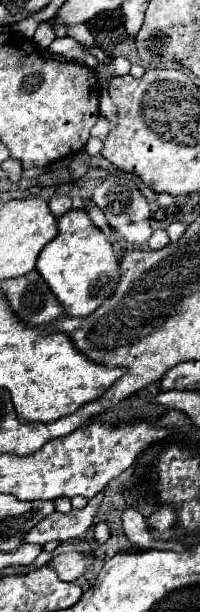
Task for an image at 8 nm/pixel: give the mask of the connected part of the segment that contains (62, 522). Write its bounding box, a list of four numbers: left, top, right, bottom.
[25,492,103,546]

